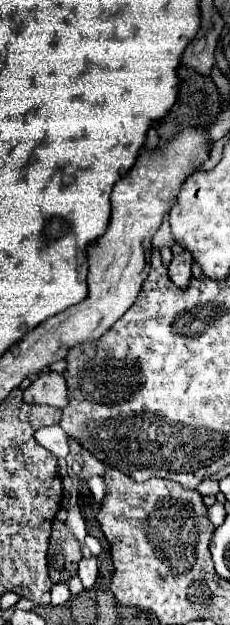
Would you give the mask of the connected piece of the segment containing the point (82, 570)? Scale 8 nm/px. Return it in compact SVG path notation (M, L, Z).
M95 557L81 559L81 561L79 561L79 571L77 571L77 575L81 577L85 589L91 589L91 587L95 585L97 573L99 573L99 569L97 569L97 559L95 559Z

